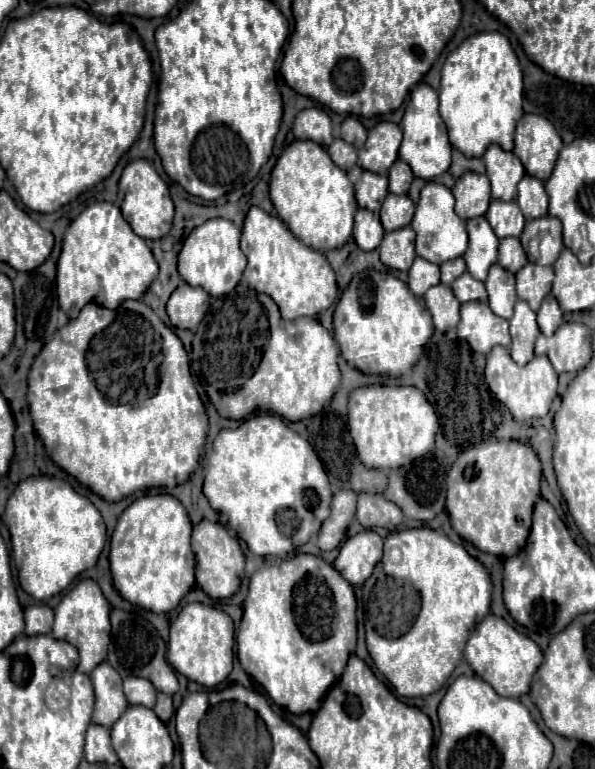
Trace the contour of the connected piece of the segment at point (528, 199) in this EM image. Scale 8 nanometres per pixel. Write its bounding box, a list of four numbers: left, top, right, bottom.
[517,175,547,219]

